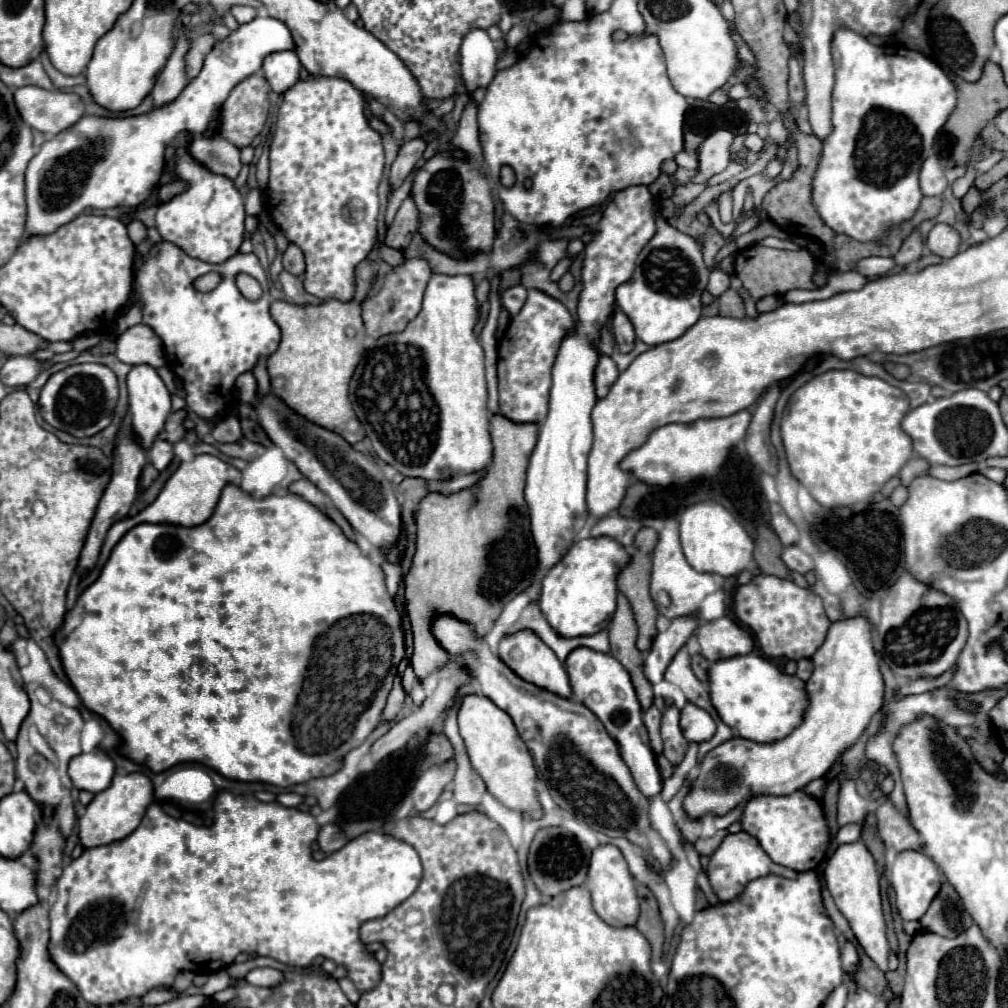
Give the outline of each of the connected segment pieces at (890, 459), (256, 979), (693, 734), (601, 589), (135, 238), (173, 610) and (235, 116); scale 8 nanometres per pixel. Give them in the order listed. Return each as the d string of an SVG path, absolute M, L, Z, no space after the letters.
M830 370L812 378L792 394L780 422L792 474L808 488L818 504L826 508L845 506L854 512L864 512L870 506L874 494L880 492L882 486L894 478L912 456L918 456L914 452L914 440L908 438L900 426L908 410L908 396L902 398L902 390L896 390L896 386L890 386L880 378L870 378L854 370Z
M254 968L246 974L246 980L254 986L276 986L282 982L282 972L272 968Z
M688 702L680 712L680 728L684 738L690 742L710 740L716 732L712 716L706 710L700 710L700 706L692 706L692 702Z
M610 536L576 540L568 554L542 580L540 610L550 626L566 638L590 636L604 630L616 610L616 574L630 562L628 552Z
M132 220L128 226L128 236L130 240L138 246L142 240L146 240L146 226L140 222L140 220Z
M228 484L222 490L214 514L200 526L134 526L112 550L100 578L78 596L76 606L68 612L66 624L56 632L54 642L60 648L62 666L84 706L110 722L124 740L120 752L130 760L144 762L152 772L164 772L180 762L200 762L230 780L268 782L286 788L340 770L340 758L360 746L378 726L398 664L406 652L400 622L402 614L386 590L384 570L376 566L368 554L362 554L358 544L346 538L334 520L298 494L270 494L256 500L236 484Z
M252 74L252 76L244 78L232 90L228 100L224 102L224 108L222 108L222 114L220 114L220 124L218 124L218 134L238 148L248 146L254 140L254 136L262 132L262 128L266 124L268 108L270 108L268 92L270 92L270 86L268 86L268 82L262 74Z

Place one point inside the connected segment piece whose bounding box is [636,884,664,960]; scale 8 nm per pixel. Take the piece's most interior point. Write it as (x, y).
(650, 924)

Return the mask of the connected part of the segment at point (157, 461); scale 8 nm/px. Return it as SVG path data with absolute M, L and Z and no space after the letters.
M160 438L150 448L150 462L156 470L164 470L170 464L172 456L174 456L174 446L170 442L160 440Z

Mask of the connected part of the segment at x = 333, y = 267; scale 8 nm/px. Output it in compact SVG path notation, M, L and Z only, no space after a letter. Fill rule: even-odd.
M310 78L306 82L296 82L282 100L282 106L278 110L278 120L276 120L276 130L274 138L270 144L270 182L268 182L268 202L266 208L272 214L274 222L282 228L286 238L294 244L300 246L306 258L306 272L304 272L304 290L320 300L340 300L348 302L354 298L356 284L354 284L354 270L356 266L370 254L370 250L376 244L376 224L378 224L378 196L376 188L380 184L384 170L384 148L380 134L370 128L366 116L364 116L364 96L348 82L342 78Z

